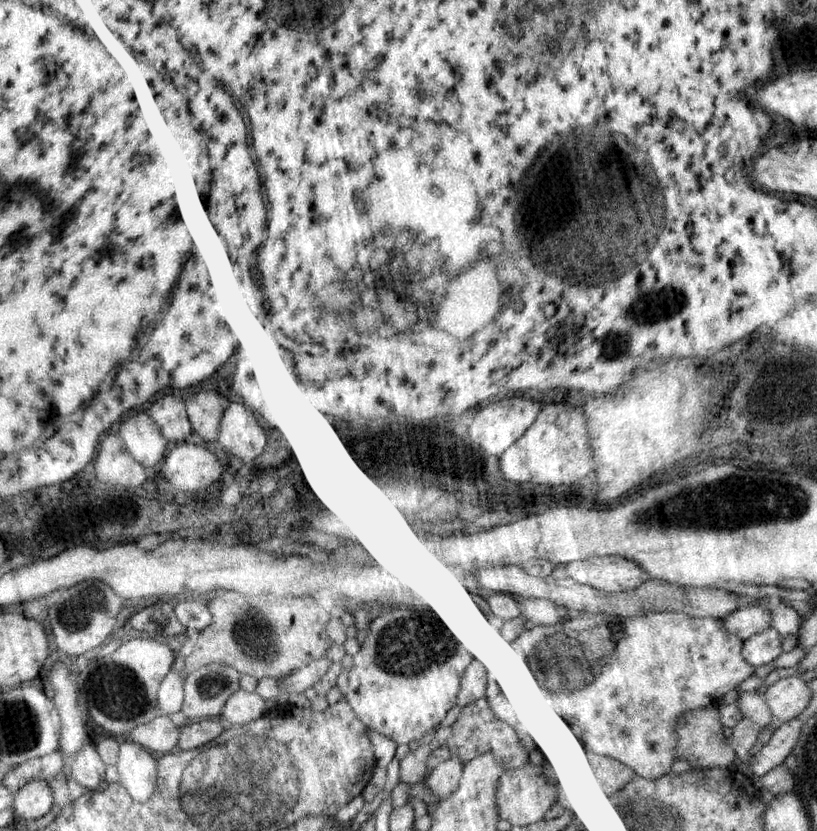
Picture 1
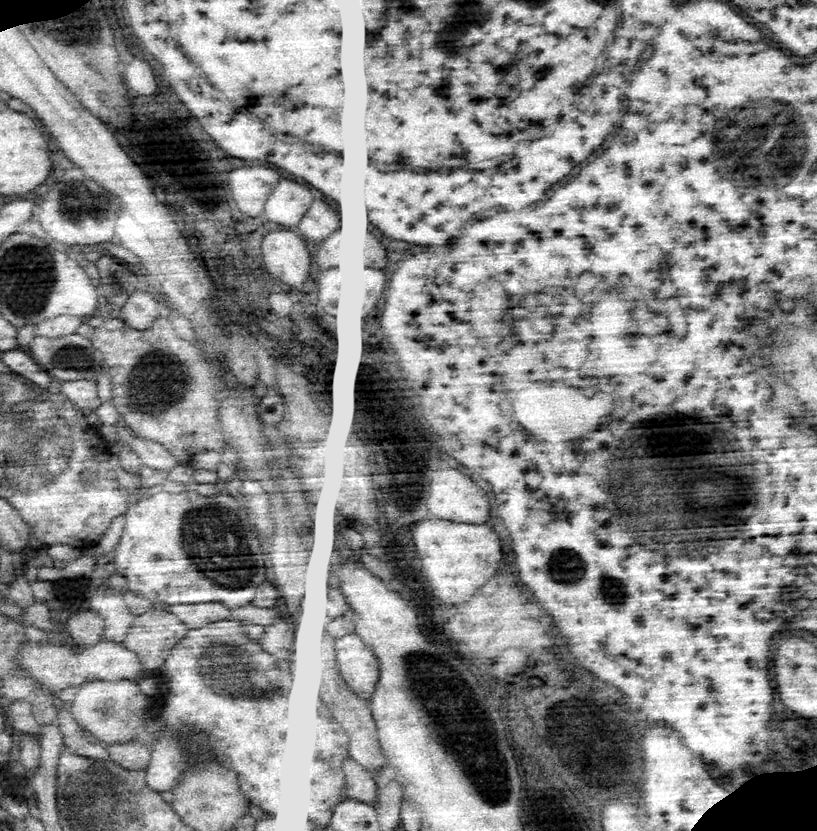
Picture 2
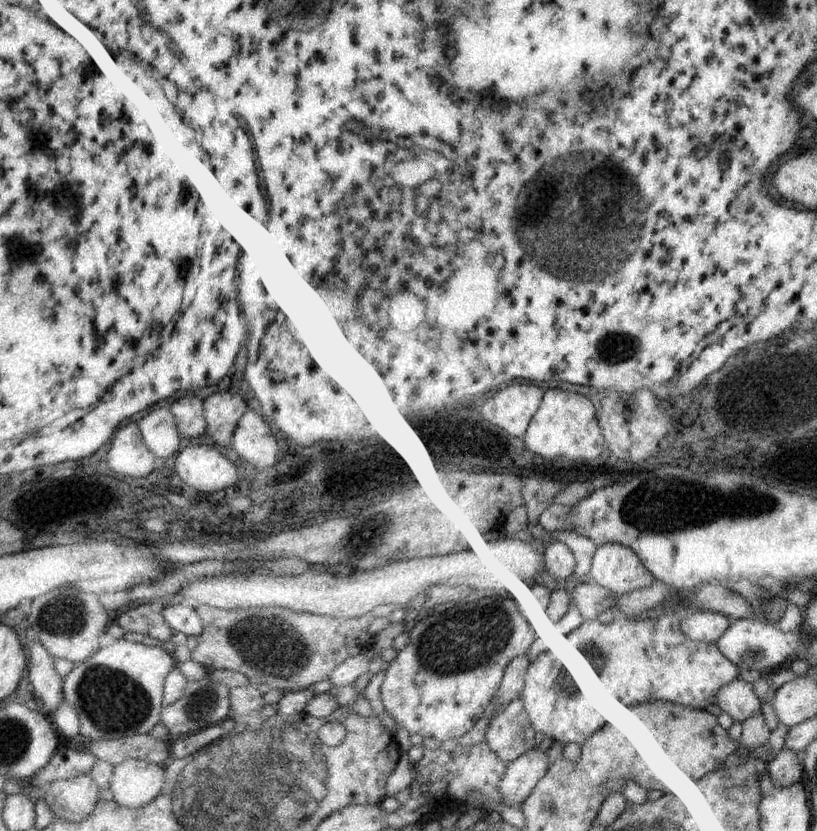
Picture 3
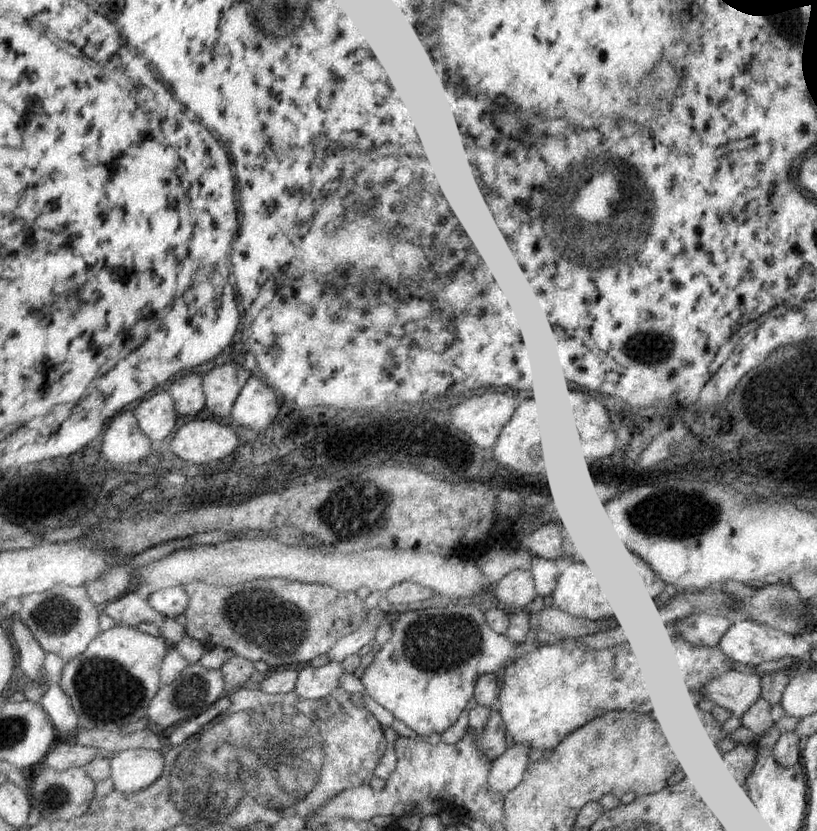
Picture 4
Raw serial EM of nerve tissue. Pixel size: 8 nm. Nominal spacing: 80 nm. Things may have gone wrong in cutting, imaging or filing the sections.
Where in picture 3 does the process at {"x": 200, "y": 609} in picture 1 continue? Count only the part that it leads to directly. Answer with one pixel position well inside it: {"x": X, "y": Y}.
{"x": 183, "y": 619}

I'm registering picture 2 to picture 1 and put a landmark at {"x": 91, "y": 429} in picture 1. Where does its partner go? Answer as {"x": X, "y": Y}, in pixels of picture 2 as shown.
{"x": 268, "y": 153}

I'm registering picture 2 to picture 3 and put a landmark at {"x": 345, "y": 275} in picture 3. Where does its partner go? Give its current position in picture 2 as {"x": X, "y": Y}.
{"x": 514, "y": 299}

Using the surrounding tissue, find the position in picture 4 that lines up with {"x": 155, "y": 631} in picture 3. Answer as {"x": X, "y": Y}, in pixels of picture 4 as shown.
{"x": 149, "y": 617}

